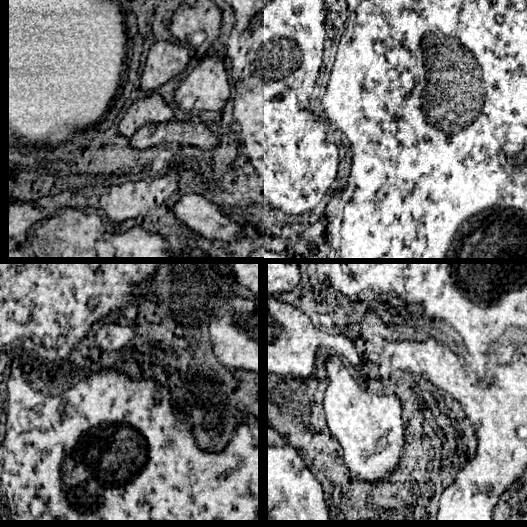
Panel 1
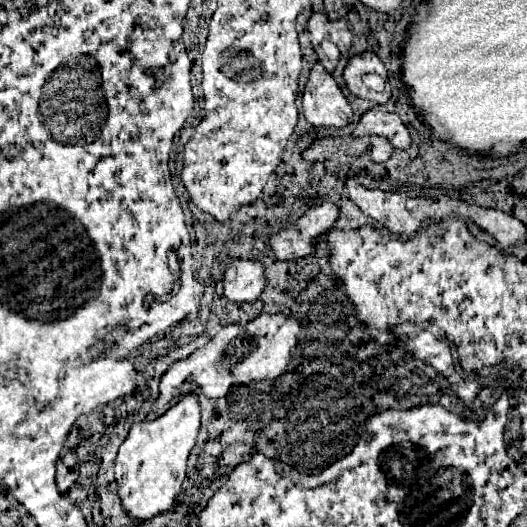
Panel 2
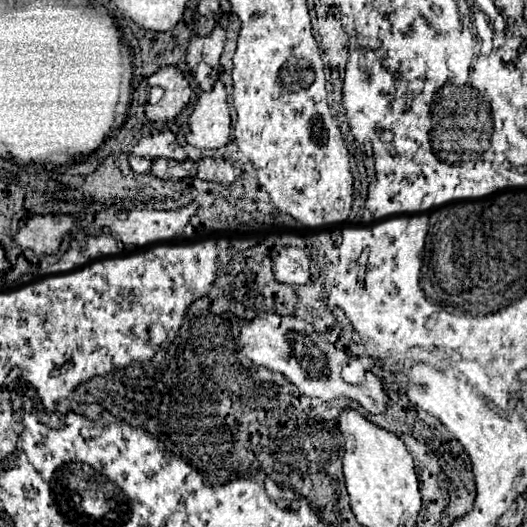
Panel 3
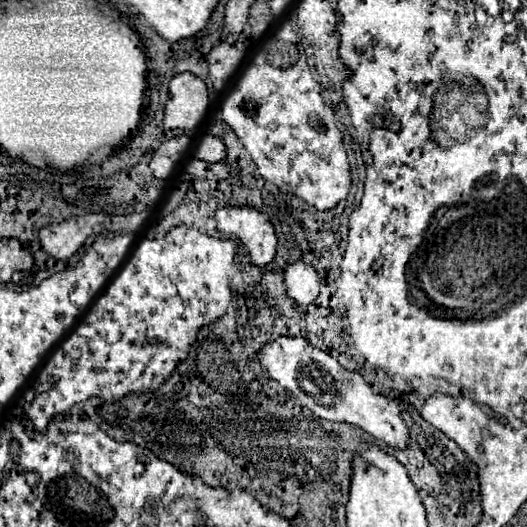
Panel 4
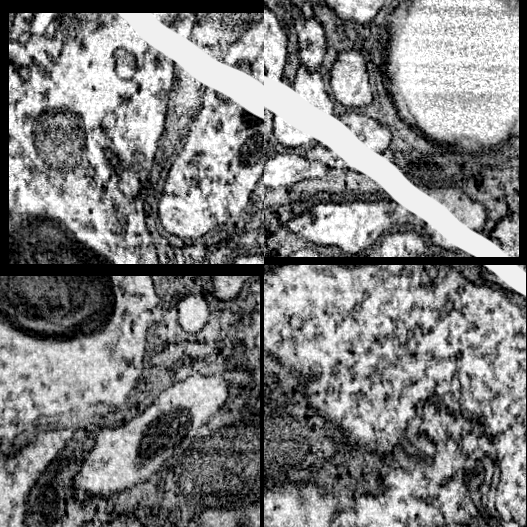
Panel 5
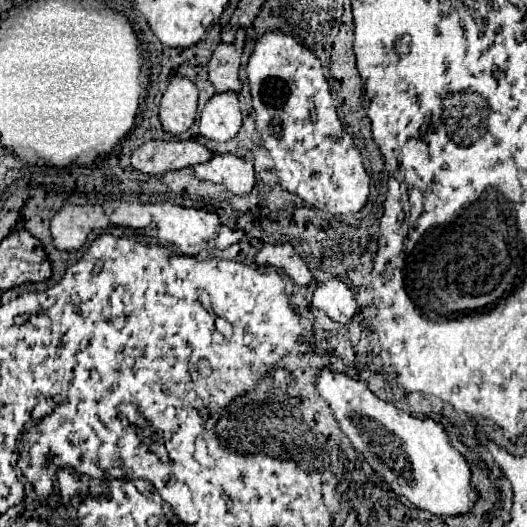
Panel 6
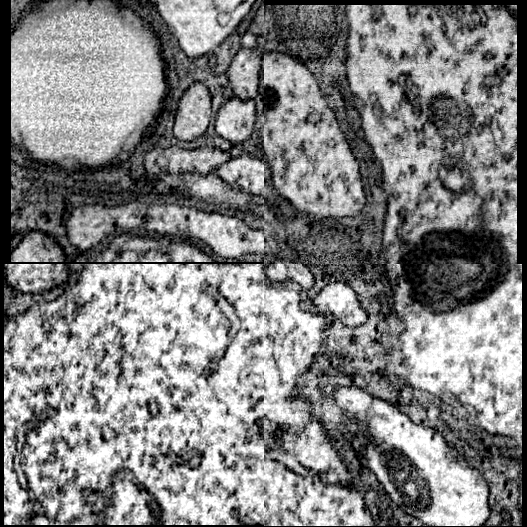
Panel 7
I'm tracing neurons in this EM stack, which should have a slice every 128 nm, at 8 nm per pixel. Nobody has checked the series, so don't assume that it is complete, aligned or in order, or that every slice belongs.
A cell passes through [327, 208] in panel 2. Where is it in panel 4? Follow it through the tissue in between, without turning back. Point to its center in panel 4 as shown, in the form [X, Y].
[256, 231]

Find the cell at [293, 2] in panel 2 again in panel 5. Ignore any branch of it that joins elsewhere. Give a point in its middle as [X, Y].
[233, 138]

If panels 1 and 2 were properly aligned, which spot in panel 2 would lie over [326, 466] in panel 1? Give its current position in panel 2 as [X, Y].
[204, 474]

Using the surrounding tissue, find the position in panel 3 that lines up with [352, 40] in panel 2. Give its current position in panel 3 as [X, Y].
[176, 50]

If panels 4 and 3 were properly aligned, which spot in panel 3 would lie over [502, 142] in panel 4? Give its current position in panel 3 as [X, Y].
[508, 159]

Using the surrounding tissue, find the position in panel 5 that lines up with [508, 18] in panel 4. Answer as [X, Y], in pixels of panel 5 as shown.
[15, 42]

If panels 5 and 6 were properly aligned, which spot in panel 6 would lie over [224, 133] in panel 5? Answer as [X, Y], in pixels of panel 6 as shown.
[300, 108]

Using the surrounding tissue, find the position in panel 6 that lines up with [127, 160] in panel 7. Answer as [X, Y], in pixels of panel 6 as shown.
[117, 162]

